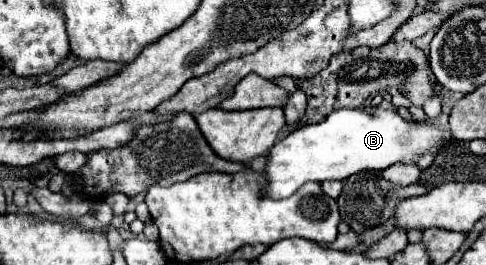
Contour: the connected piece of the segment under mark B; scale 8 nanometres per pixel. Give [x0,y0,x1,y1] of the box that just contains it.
[262,106,440,200]

